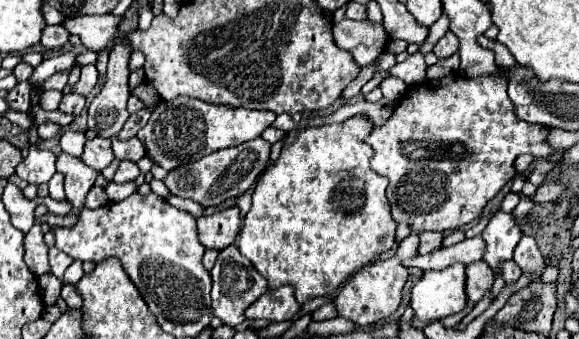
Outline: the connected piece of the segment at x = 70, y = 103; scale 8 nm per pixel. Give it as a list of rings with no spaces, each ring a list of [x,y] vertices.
[[[70,94],[70,96],[64,96],[62,102],[60,102],[60,112],[64,114],[72,114],[72,116],[80,116],[80,112],[84,110],[84,98],[78,96],[78,94]]]

